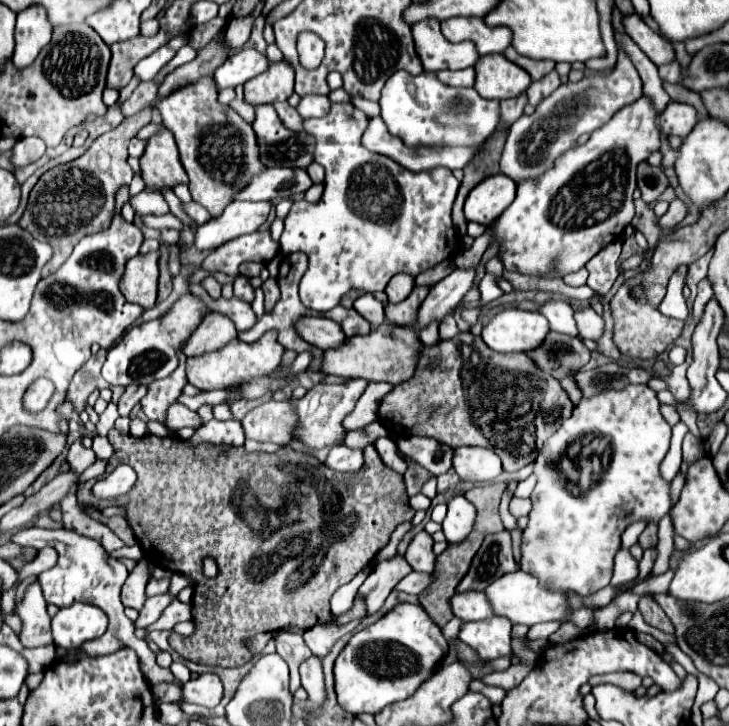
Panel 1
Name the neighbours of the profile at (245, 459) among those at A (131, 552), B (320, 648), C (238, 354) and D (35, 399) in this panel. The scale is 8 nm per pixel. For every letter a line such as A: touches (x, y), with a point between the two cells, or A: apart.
A: touches (142, 549)
B: touches (318, 624)
C: apart
D: apart

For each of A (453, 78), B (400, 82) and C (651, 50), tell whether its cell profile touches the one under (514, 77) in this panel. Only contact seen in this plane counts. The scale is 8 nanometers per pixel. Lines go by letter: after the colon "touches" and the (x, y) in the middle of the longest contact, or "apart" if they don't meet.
A: touches (475, 76)
B: touches (484, 97)
C: apart

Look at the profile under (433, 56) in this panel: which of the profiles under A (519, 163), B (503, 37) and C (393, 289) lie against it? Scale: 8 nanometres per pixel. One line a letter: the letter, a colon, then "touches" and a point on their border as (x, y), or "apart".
A: apart
B: touches (459, 41)
C: apart

